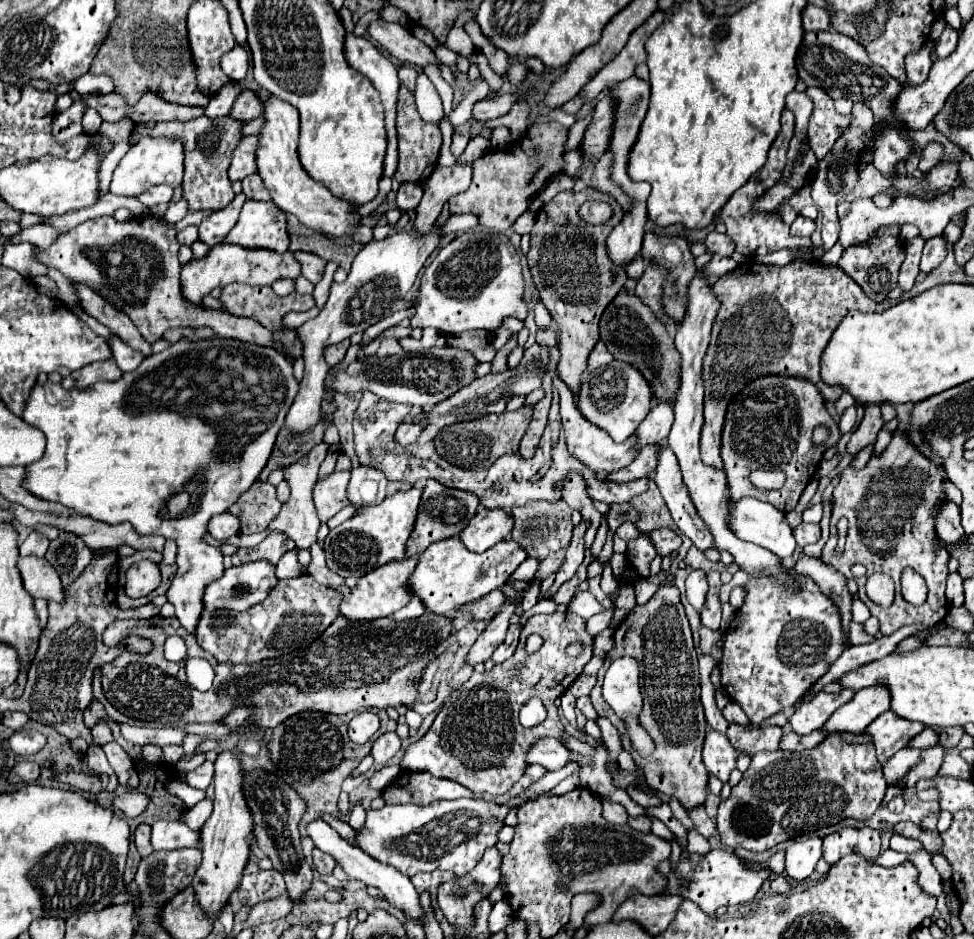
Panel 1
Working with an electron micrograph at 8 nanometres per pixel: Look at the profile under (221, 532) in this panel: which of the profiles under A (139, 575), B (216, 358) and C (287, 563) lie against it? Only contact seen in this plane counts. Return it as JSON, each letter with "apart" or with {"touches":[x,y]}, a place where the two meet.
{"A":"apart","B":{"touches":[212,518]},"C":"apart"}

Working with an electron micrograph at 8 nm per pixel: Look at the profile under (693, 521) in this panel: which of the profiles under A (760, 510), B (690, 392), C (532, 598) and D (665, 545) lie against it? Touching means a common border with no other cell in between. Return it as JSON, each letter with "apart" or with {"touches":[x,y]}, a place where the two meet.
{"A":"apart","B":{"touches":[688,493]},"C":"apart","D":{"touches":[681,535]}}

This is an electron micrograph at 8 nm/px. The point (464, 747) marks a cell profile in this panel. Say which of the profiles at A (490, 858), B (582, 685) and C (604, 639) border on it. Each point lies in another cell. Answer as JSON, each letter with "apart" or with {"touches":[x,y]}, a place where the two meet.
{"A":"apart","B":{"touches":[574,680]},"C":{"touches":[593,647]}}

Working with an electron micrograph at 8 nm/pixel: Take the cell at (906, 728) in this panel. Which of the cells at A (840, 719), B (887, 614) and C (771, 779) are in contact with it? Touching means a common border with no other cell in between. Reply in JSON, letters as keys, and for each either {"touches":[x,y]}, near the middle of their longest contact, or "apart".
{"A":{"touches":[876,717]},"B":"apart","C":{"touches":[876,755]}}

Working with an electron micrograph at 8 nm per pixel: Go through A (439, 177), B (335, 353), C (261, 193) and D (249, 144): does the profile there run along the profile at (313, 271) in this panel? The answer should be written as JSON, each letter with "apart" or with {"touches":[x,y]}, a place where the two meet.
{"A":"apart","B":"apart","C":"apart","D":"apart"}

